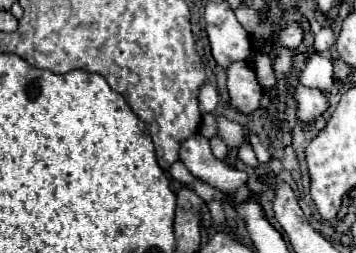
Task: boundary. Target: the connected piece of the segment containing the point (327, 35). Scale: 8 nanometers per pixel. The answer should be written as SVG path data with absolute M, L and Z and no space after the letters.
M325 26L325 28L321 28L321 32L315 36L313 48L315 48L315 52L325 52L325 50L329 50L333 44L335 44L333 30L331 30L329 26Z

